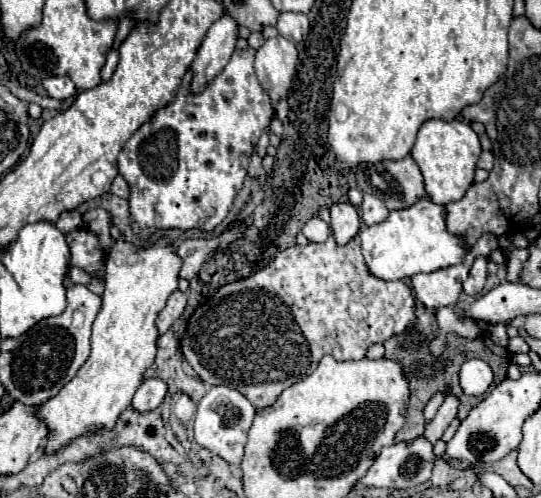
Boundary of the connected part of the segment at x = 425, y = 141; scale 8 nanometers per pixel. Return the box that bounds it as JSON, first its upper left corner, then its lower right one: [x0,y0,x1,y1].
[411,120,481,202]

